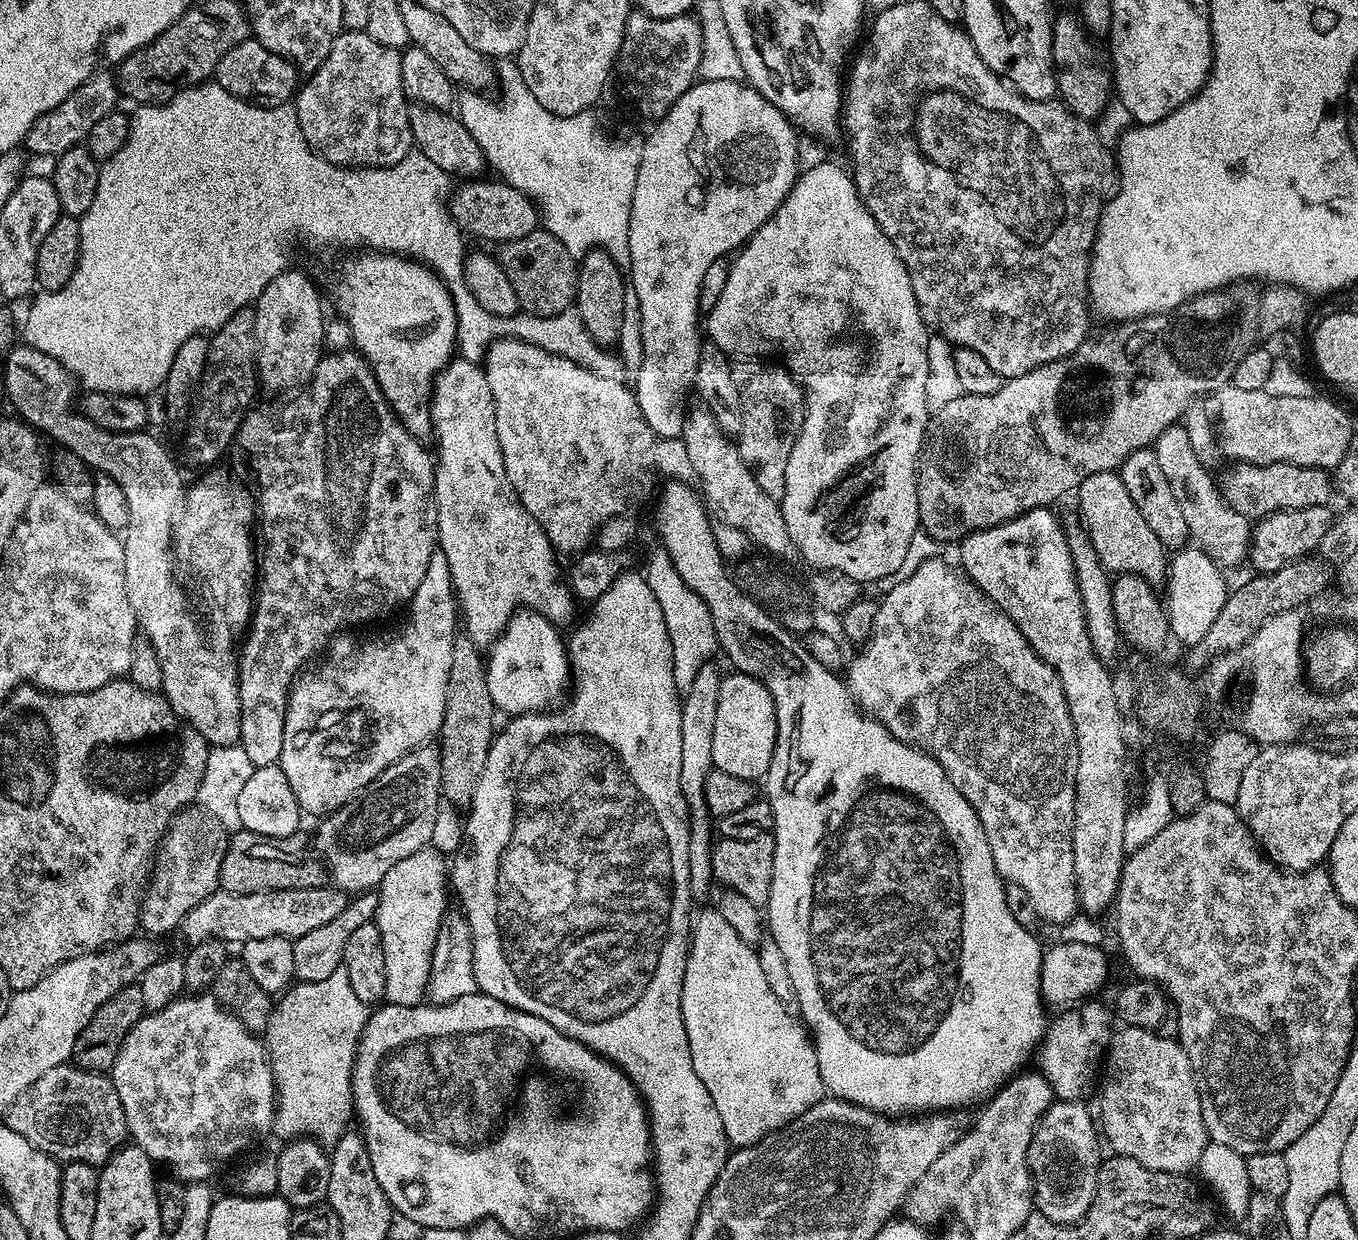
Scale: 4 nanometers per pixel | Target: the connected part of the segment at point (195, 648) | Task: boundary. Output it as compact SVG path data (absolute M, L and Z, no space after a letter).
M16 346L7 353L8 361L4 364L4 392L8 395L10 403L16 407L15 415L23 420L25 424L31 424L37 432L48 436L52 440L57 440L60 444L65 444L64 448L69 453L76 455L83 464L89 469L97 468L97 473L114 478L114 482L118 482L118 486L122 486L122 494L126 494L126 503L130 509L130 522L128 527L123 529L122 543L124 546L124 557L126 558L126 598L130 598L130 606L136 615L136 623L142 629L143 635L152 643L154 650L158 650L158 658L162 662L162 694L170 702L170 706L174 709L180 719L187 722L190 726L194 726L198 730L198 734L202 734L202 738L208 740L209 745L226 747L227 744L235 744L240 738L240 670L238 667L238 656L228 645L228 640L224 636L207 636L204 633L202 625L196 621L196 616L192 613L192 608L188 605L188 596L184 593L184 588L180 585L180 580L176 577L176 564L178 565L178 556L174 551L174 533L178 528L178 510L184 507L184 497L186 495L186 483L180 477L180 468L172 461L172 456L151 436L151 431L141 430L138 432L112 432L109 428L100 428L95 424L89 416L84 415L83 411L68 412L68 403L76 396L76 388L78 389L78 381L76 377L71 376L66 370L66 366L62 366L62 362L58 362L54 358L50 358L50 354L42 354L42 350L37 348L29 348L27 346Z

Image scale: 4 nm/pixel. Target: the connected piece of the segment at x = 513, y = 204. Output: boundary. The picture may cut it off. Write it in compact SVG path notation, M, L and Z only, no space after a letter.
M484 178L469 179L457 192L455 189L447 197L448 213L460 227L461 233L468 235L469 232L480 240L497 240L497 245L503 246L510 240L526 238L526 234L537 231L538 208L530 195L495 179L480 179Z

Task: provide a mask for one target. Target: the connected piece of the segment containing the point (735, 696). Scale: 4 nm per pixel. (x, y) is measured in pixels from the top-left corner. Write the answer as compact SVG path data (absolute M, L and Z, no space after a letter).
M733 671L731 675L725 675L721 679L720 689L718 690L718 715L714 717L714 758L712 759L712 767L717 772L734 774L734 778L746 778L747 780L756 782L761 778L767 777L770 770L770 762L774 758L774 746L776 745L776 707L772 701L770 690L762 682L758 682L754 677L748 676L744 672Z

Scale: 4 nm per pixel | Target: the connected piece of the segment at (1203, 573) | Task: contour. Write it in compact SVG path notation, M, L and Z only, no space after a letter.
M1185 546L1175 553L1168 562L1166 589L1166 611L1168 613L1168 630L1173 641L1181 640L1184 646L1202 642L1214 623L1214 618L1222 611L1230 585L1224 581L1221 565L1217 564L1199 546Z

